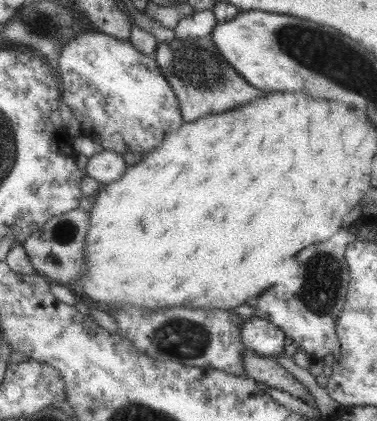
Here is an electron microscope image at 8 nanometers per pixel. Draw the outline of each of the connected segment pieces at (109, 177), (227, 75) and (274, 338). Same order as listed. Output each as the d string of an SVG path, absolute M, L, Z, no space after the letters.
M104 149L89 157L85 174L107 185L118 180L127 168L122 154Z
M210 34L202 38L163 41L157 46L154 58L177 96L181 117L186 123L194 122L201 116L239 107L262 96L262 90L250 86L248 81L223 59Z
M252 316L241 324L240 334L242 343L246 349L252 350L265 357L278 357L285 351L291 351L289 341L284 331L269 320L264 320L258 316Z

